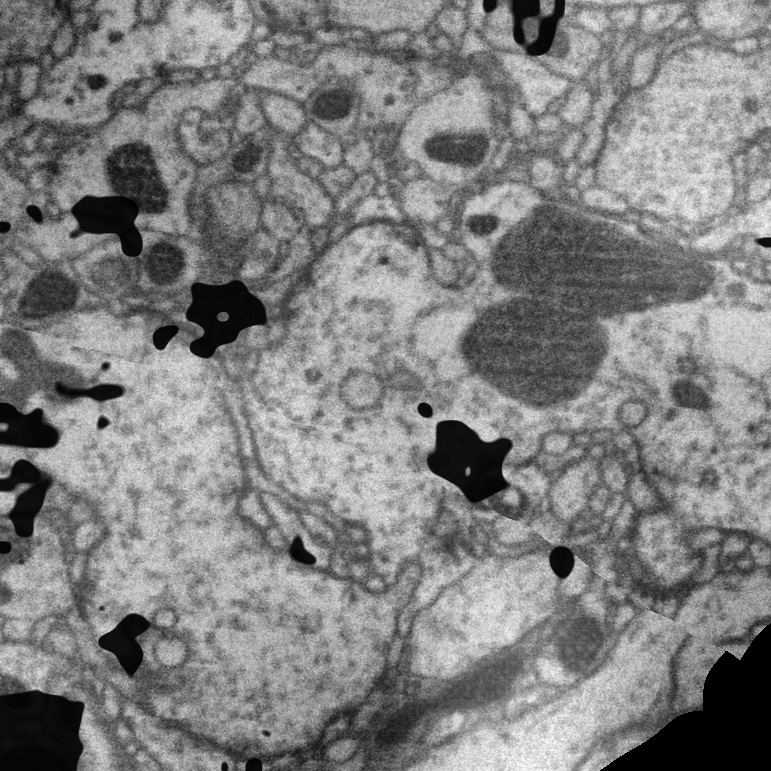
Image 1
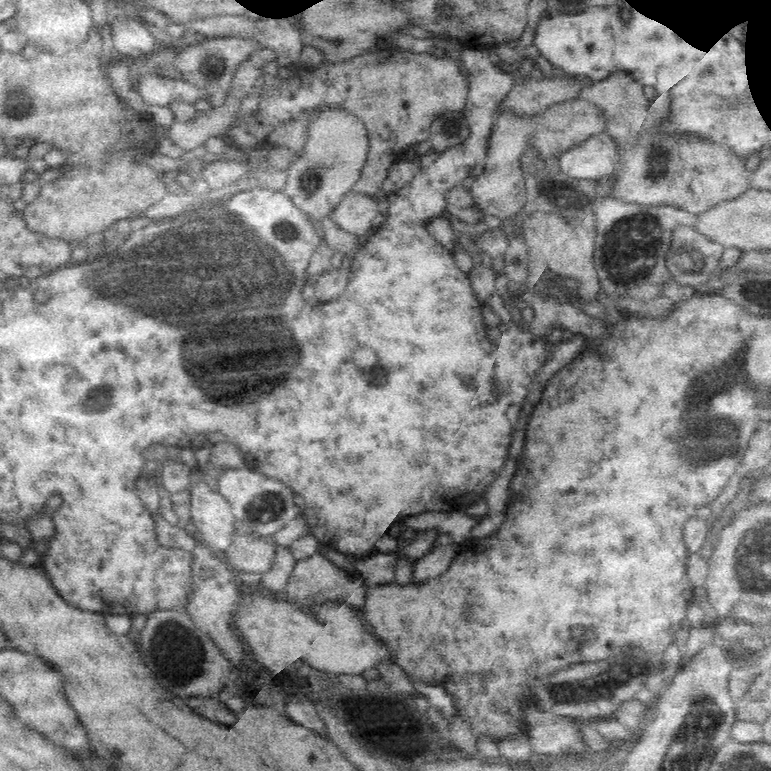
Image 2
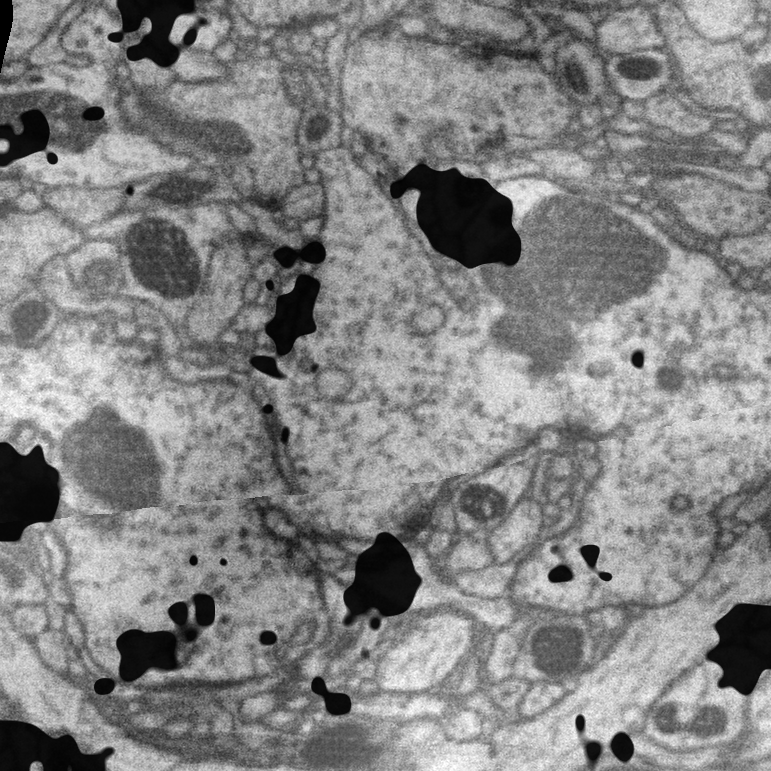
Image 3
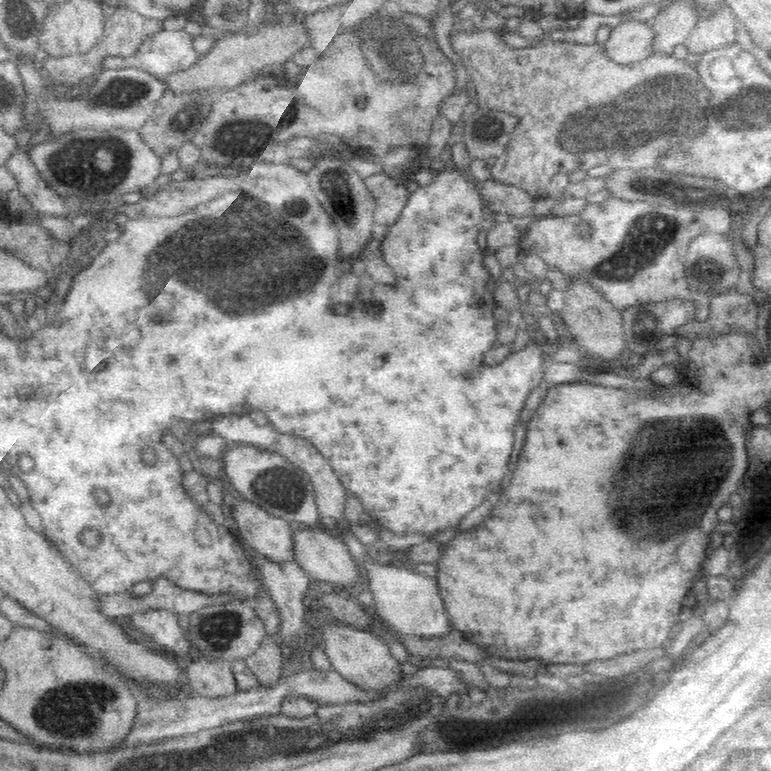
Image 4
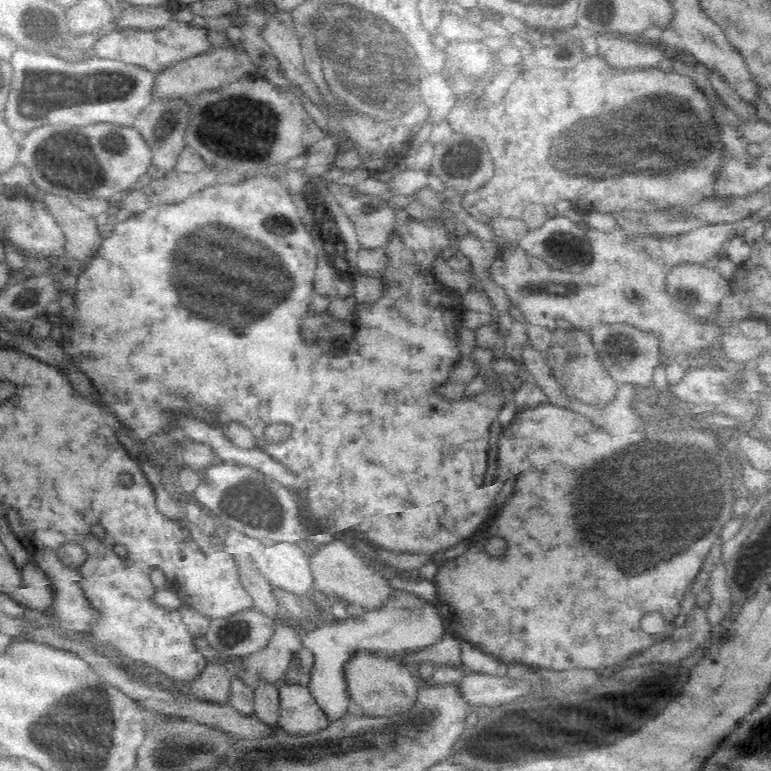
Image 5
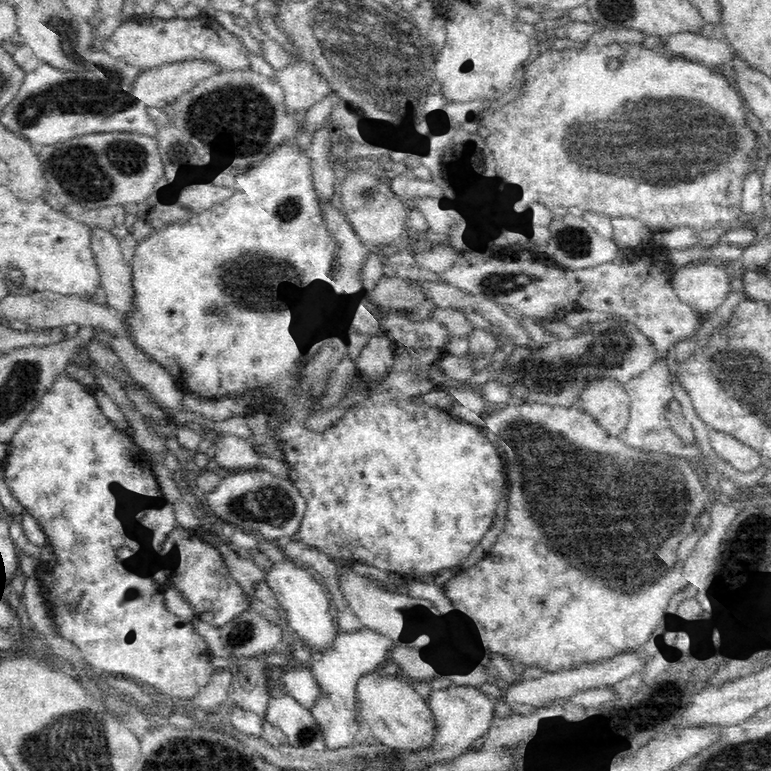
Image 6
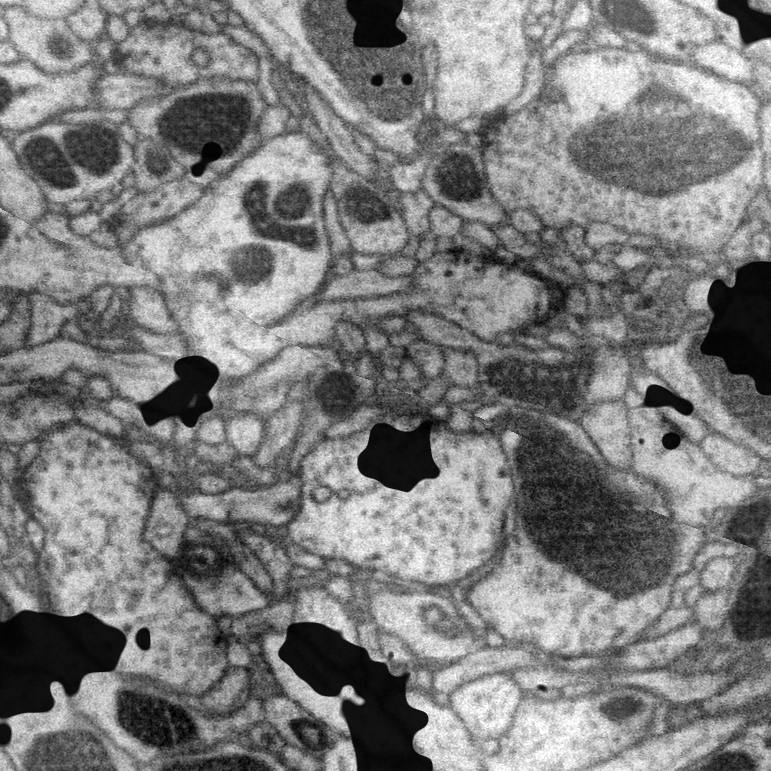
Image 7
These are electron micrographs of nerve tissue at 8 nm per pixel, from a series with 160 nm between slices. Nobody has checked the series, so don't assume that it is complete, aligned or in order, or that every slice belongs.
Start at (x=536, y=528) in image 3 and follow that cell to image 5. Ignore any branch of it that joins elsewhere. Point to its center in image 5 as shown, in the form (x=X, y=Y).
(x=288, y=565)

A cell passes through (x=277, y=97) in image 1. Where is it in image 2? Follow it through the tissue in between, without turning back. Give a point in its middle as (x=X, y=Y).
(x=531, y=98)

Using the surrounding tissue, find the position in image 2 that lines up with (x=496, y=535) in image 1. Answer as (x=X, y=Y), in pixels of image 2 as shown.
(x=253, y=553)

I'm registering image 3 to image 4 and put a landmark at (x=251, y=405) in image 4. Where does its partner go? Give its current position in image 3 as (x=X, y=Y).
(x=549, y=417)

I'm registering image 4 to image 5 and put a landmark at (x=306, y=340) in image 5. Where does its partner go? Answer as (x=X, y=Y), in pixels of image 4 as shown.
(x=329, y=322)

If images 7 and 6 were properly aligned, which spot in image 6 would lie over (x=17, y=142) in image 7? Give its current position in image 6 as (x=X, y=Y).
(x=42, y=157)

